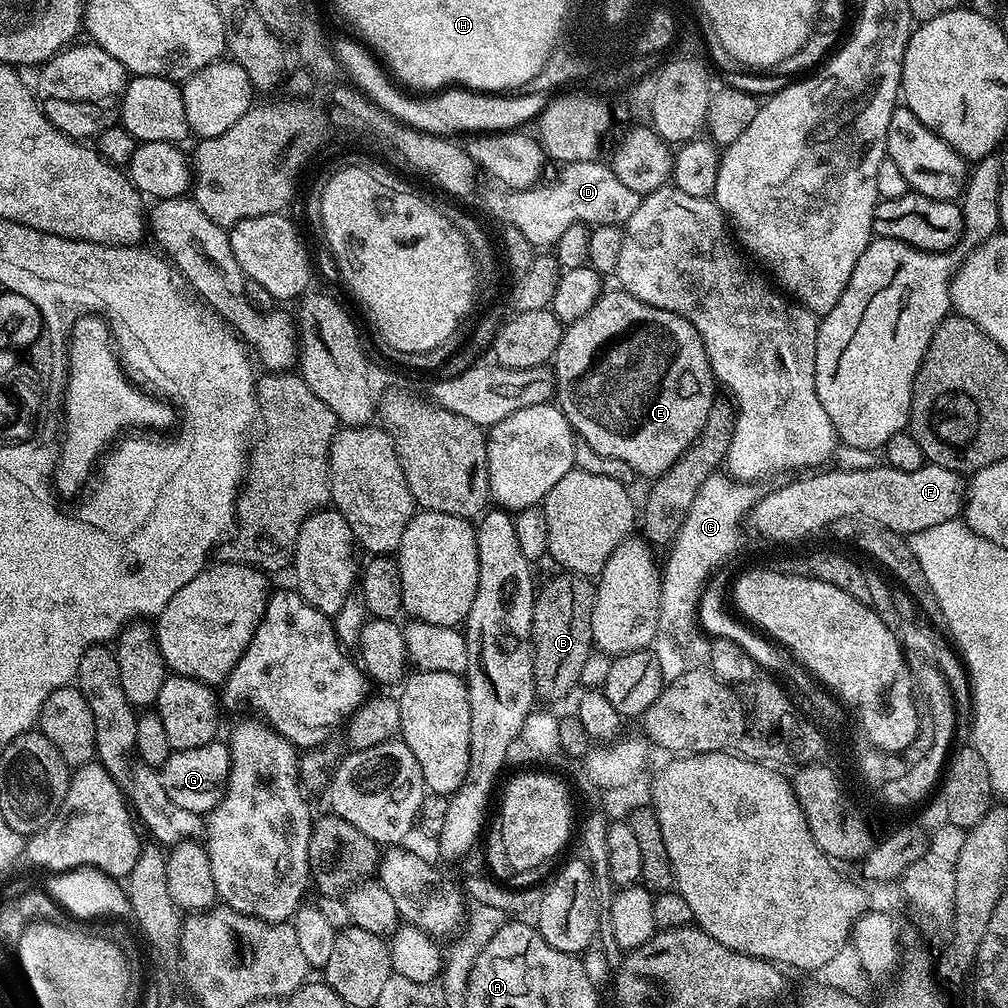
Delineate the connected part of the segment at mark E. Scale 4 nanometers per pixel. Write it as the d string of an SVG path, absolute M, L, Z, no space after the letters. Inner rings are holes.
M623 290L615 291L605 291L596 299L594 306L590 306L590 310L582 314L582 318L578 318L573 324L565 327L564 337L560 340L558 350L550 361L552 375L556 381L554 400L564 417L570 422L572 431L579 439L585 440L591 448L598 450L598 454L606 454L610 458L622 458L622 462L626 462L641 477L657 478L699 437L703 426L707 424L707 415L713 408L712 395L718 392L718 385L713 377L702 338L698 330L694 330L694 326L686 322L686 318L650 306Z

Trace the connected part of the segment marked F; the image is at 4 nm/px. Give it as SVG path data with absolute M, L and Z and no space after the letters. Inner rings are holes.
M927 462L918 470L909 472L887 466L824 471L828 470L789 479L792 480L789 484L757 499L752 505L756 511L752 519L756 528L764 532L761 541L766 542L769 536L780 539L801 536L809 529L819 528L825 521L840 518L870 520L882 528L889 528L891 532L921 532L930 530L930 526L942 526L942 522L957 519L966 496L966 480L961 473Z

